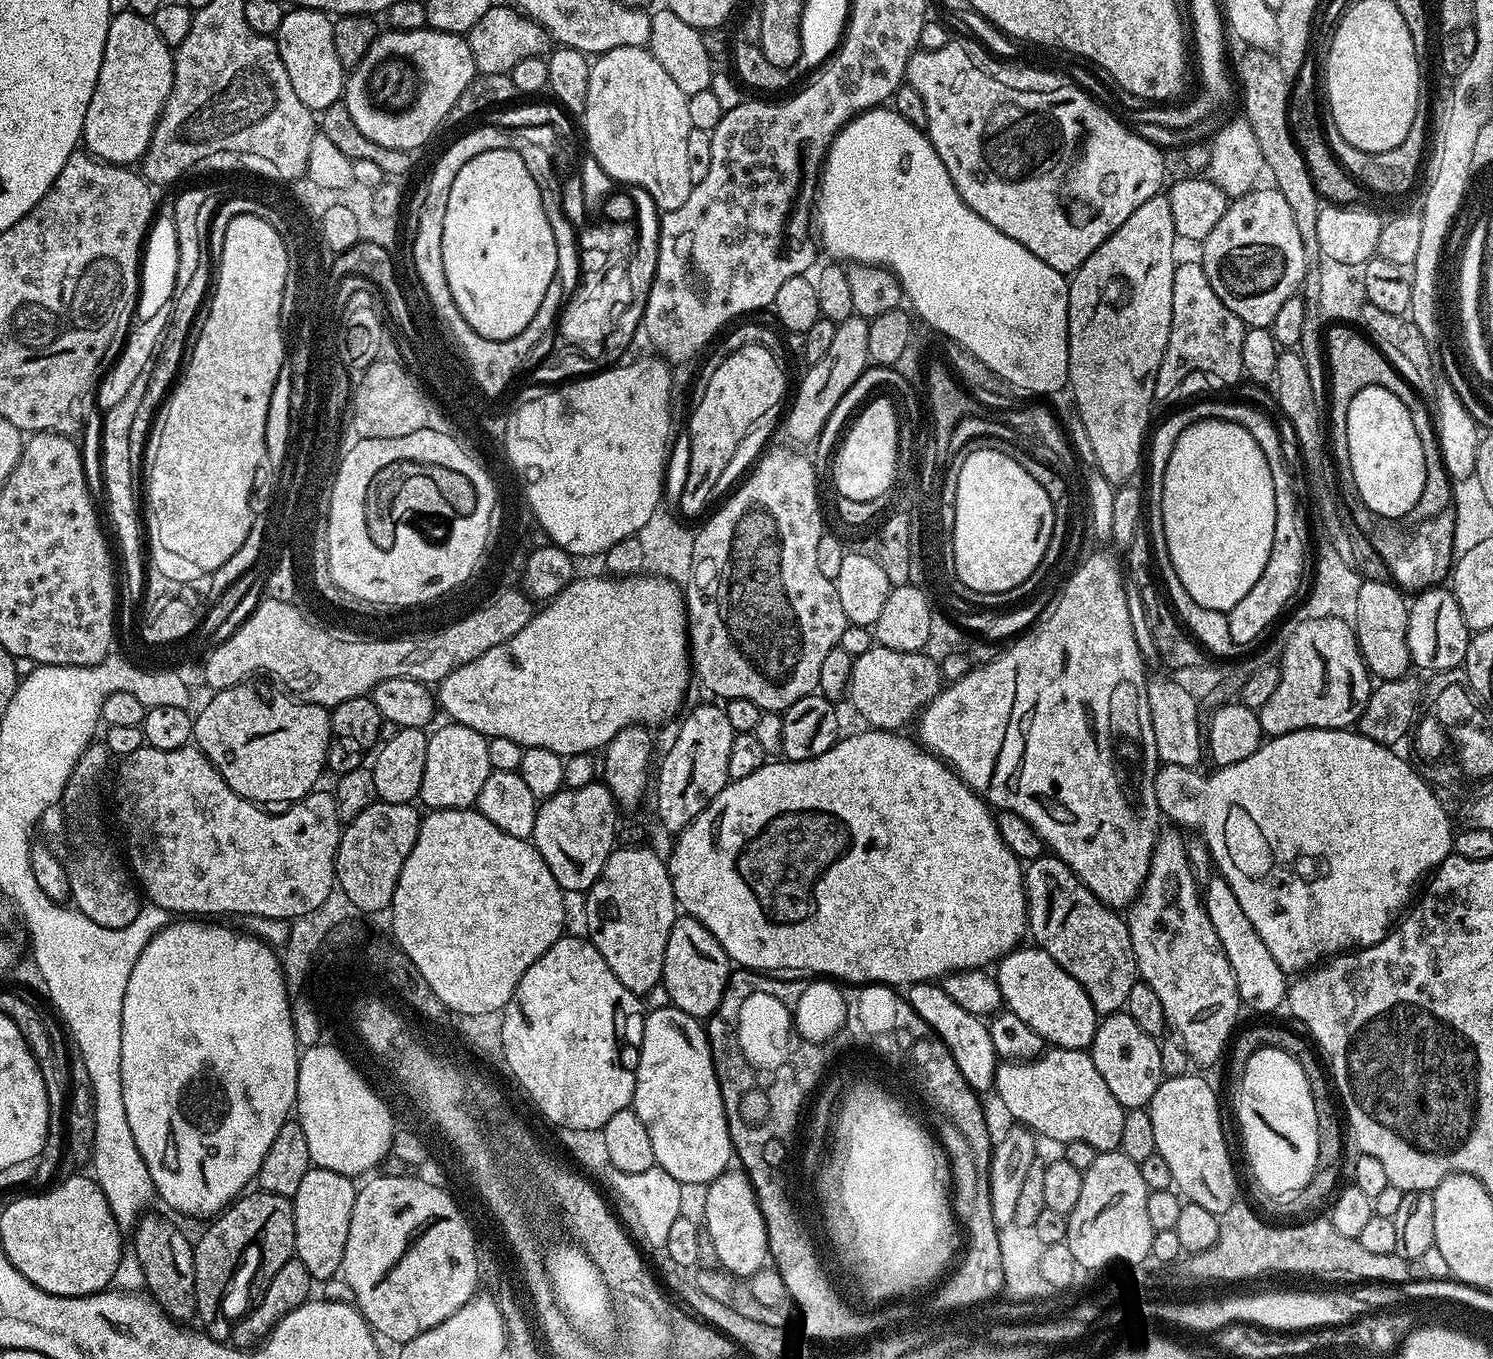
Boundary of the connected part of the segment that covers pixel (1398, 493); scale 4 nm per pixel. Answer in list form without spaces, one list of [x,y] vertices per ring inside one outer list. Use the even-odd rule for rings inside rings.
[[[1372,385],[1369,388],[1364,388],[1350,402],[1350,410],[1346,414],[1346,440],[1349,443],[1350,452],[1350,470],[1353,472],[1354,486],[1358,486],[1358,494],[1362,498],[1362,502],[1366,502],[1366,506],[1370,509],[1377,518],[1386,520],[1398,520],[1409,515],[1408,511],[1417,503],[1418,505],[1424,499],[1424,487],[1428,479],[1426,478],[1426,461],[1423,457],[1422,442],[1419,441],[1419,436],[1414,430],[1414,423],[1411,422],[1410,410],[1406,410],[1406,406],[1400,401],[1399,395],[1391,387]]]

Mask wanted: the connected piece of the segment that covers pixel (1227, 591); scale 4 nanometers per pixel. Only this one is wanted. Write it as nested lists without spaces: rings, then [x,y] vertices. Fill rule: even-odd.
[[[1199,420],[1191,424],[1178,438],[1166,462],[1164,488],[1158,493],[1158,500],[1158,524],[1166,534],[1170,562],[1182,585],[1198,606],[1227,614],[1250,594],[1254,582],[1262,578],[1274,542],[1274,478],[1270,478],[1270,466],[1266,466],[1262,446],[1231,420]]]

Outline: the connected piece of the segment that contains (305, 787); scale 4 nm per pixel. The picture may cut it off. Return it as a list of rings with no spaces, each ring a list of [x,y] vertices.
[[[221,688],[215,693],[216,696],[204,709],[199,713],[195,713],[192,721],[192,735],[194,737],[195,747],[207,756],[208,761],[222,774],[224,781],[230,785],[234,791],[239,794],[244,800],[251,800],[254,804],[261,806],[272,806],[268,804],[280,804],[279,806],[287,805],[289,802],[299,802],[317,787],[316,784],[320,780],[320,775],[326,772],[328,763],[328,747],[332,741],[332,718],[329,709],[322,707],[320,704],[306,704],[292,700],[272,700],[267,704],[260,696],[255,696],[254,693],[248,692],[245,696],[236,696],[238,694],[236,688]]]

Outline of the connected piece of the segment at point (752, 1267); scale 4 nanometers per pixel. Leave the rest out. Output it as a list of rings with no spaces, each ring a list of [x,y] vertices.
[[[729,1167],[717,1180],[707,1185],[704,1196],[704,1224],[706,1240],[712,1243],[725,1273],[751,1278],[759,1268],[765,1267],[769,1259],[768,1228],[764,1225],[764,1215],[760,1213],[760,1202],[752,1189],[752,1181],[747,1172],[739,1167]]]

